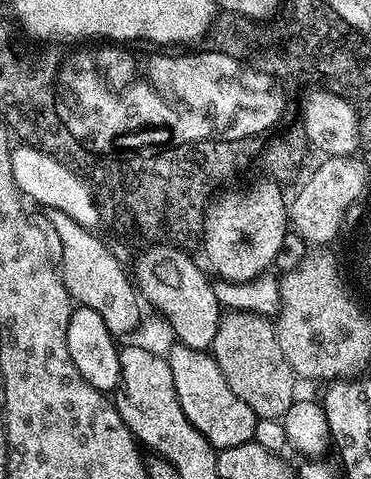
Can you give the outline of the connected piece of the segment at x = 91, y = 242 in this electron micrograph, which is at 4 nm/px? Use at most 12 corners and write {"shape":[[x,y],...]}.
{"shape":[[60,209],[62,282],[115,336],[142,322],[131,275],[91,229]]}

